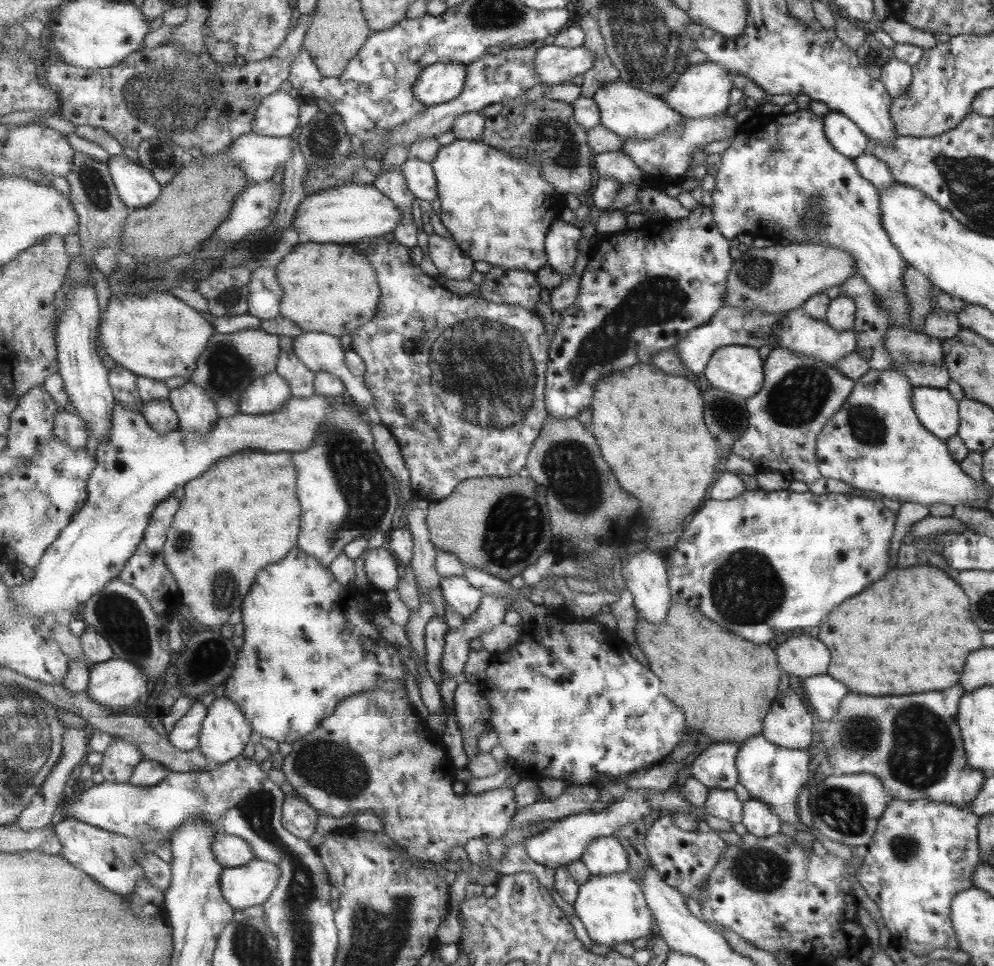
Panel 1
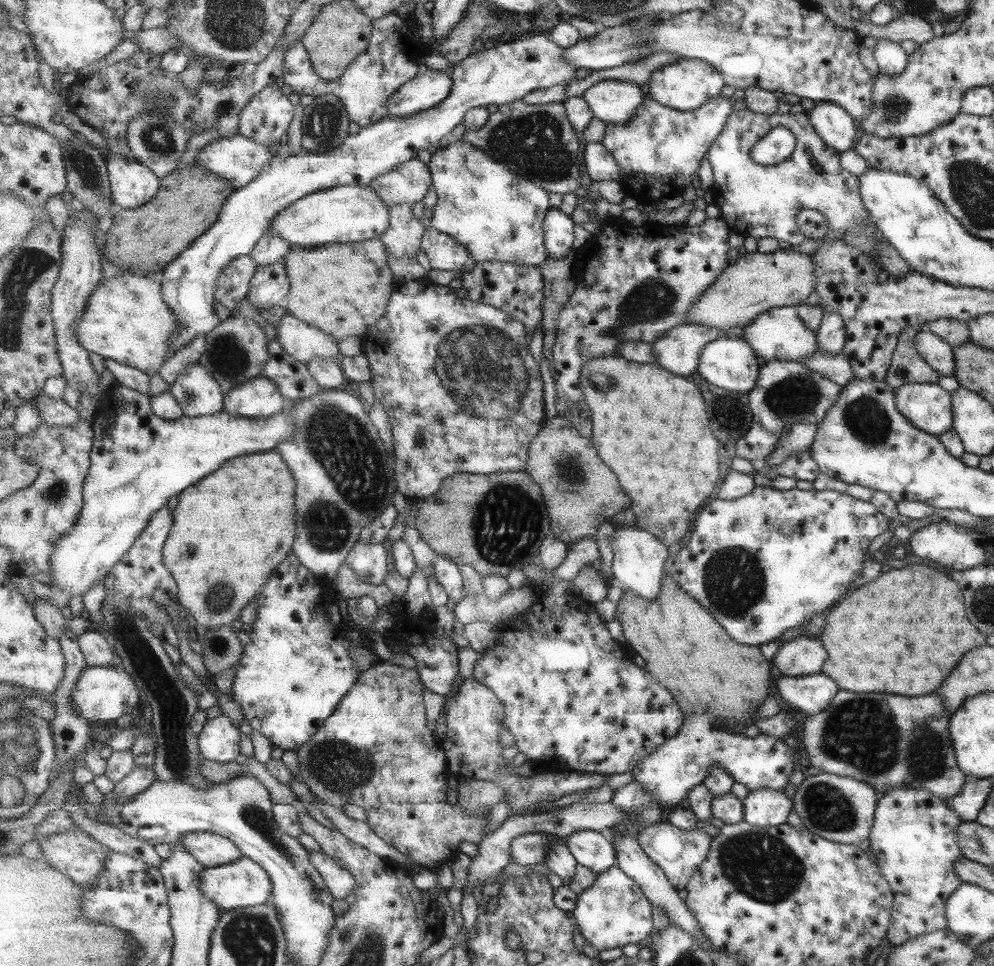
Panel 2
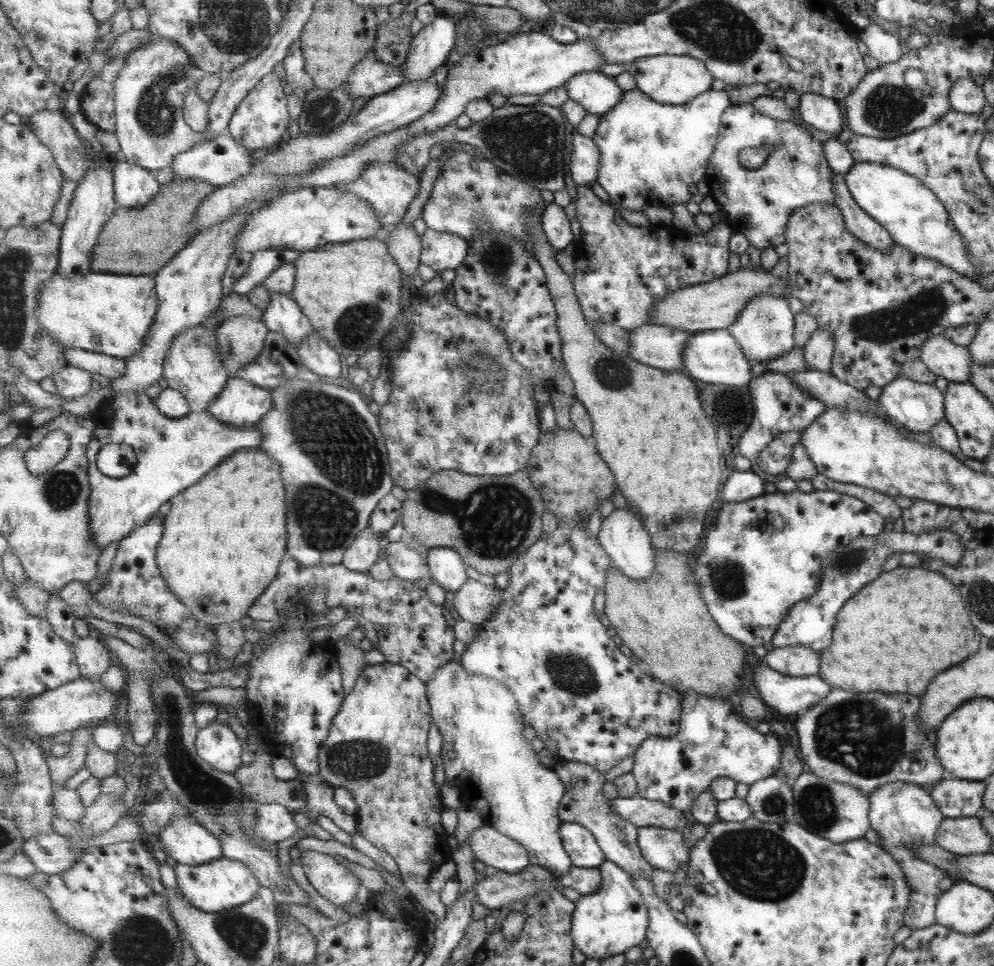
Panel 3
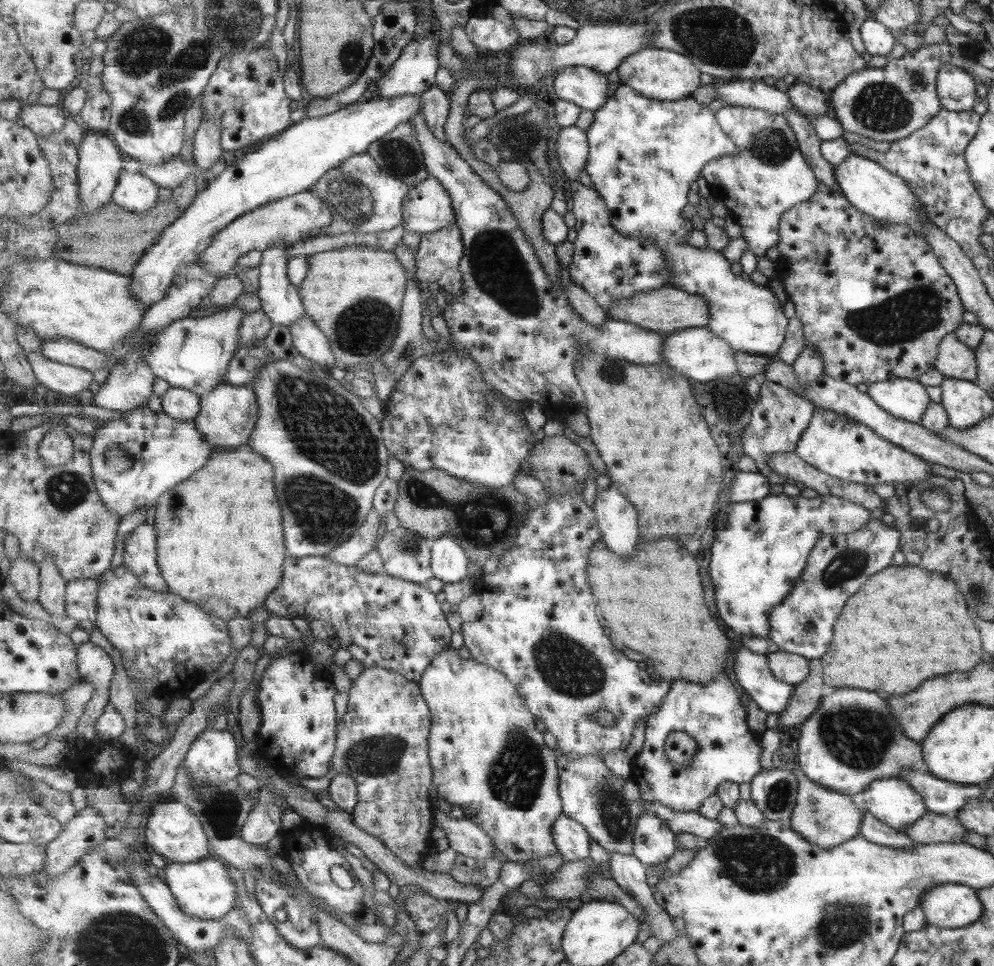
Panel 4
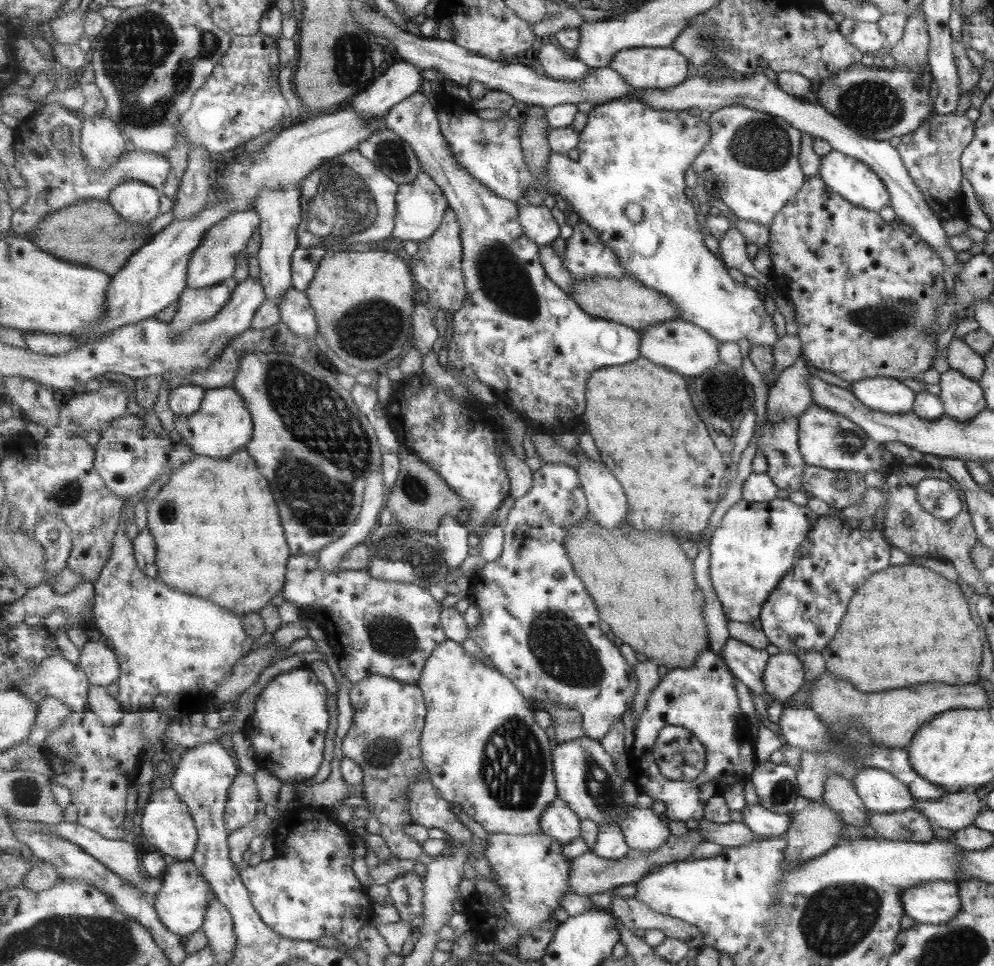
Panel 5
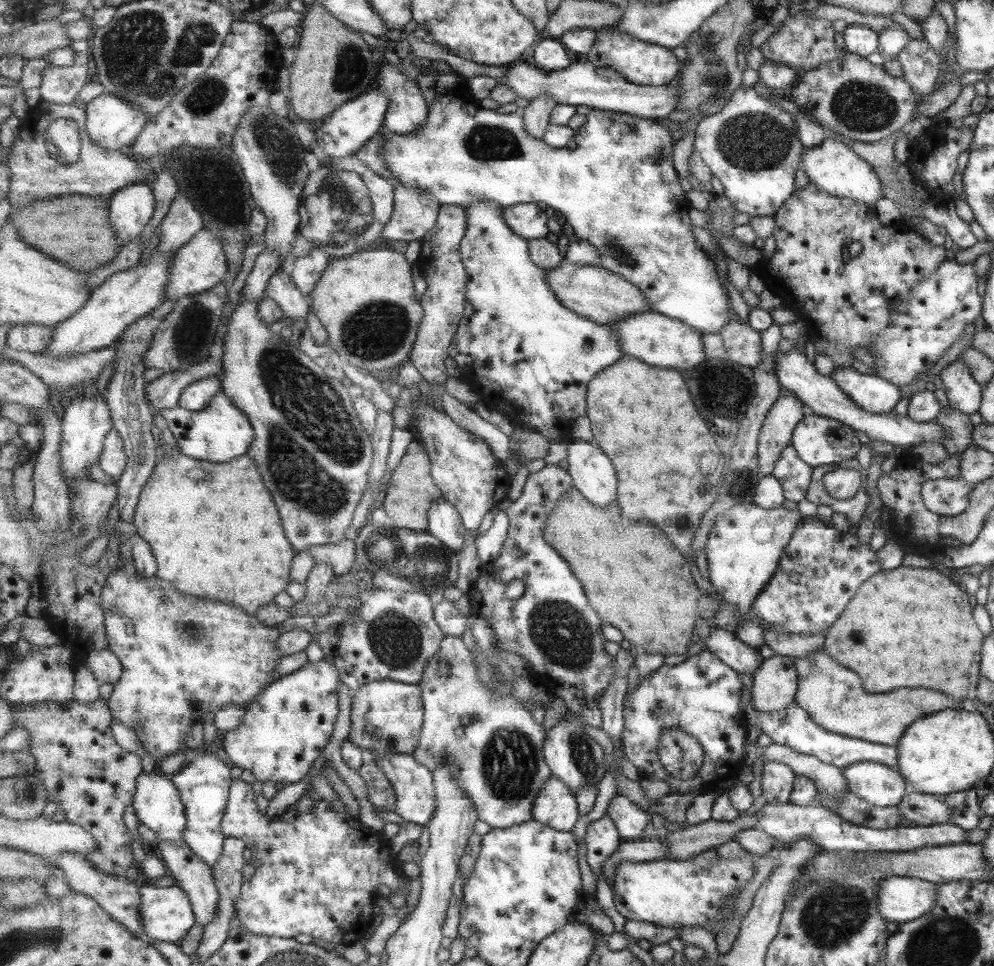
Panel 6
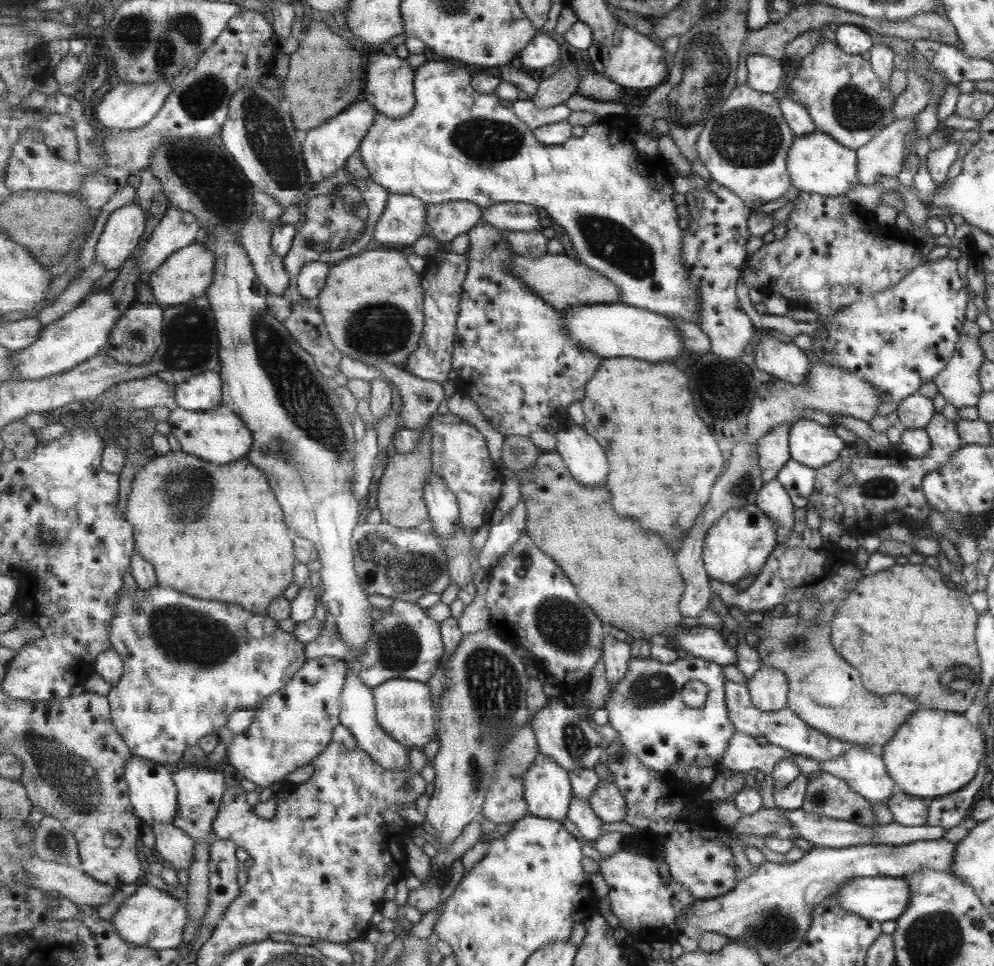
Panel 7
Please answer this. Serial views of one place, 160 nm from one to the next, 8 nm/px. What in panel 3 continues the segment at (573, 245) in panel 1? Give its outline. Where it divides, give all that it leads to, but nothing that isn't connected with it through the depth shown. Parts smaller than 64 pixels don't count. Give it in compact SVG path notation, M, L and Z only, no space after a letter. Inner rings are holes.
M549 203L543 212L542 219L544 220L546 235L557 251L566 249L574 241L573 224L567 218L565 208Z

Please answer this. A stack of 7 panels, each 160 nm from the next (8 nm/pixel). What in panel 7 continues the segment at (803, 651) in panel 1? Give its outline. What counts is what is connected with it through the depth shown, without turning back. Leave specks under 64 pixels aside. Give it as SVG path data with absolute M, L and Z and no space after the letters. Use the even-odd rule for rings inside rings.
M760 666L747 682L753 706L761 712L775 712L787 706L788 679L783 672Z

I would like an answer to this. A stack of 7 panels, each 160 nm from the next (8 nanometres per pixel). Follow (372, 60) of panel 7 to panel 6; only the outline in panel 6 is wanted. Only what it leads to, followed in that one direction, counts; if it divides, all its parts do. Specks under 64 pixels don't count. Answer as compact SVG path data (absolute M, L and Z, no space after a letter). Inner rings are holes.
M387 62L379 66L375 88L383 89L389 99L385 128L401 136L421 130L429 118L429 103L425 101L418 82L405 76L393 64Z

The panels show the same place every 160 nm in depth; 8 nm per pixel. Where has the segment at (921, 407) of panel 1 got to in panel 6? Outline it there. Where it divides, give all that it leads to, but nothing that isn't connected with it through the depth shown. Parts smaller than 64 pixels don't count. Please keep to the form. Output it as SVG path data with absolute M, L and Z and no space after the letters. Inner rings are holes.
M851 367L833 369L830 378L851 402L873 414L888 413L899 400L895 385L879 376L858 373Z

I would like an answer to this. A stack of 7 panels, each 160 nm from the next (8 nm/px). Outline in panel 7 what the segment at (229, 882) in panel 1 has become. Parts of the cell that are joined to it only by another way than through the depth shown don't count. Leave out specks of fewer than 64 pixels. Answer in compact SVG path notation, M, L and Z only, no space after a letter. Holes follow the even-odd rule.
M141 882L136 891L119 906L111 921L119 936L129 944L155 950L179 949L188 925L188 910L184 901Z

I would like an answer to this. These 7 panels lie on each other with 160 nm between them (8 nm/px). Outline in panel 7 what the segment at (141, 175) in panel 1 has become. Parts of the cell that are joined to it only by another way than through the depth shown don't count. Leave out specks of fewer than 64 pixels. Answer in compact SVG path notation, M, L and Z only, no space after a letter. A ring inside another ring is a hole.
M137 197L131 204L113 211L99 237L94 261L107 270L120 270L138 248L146 224Z

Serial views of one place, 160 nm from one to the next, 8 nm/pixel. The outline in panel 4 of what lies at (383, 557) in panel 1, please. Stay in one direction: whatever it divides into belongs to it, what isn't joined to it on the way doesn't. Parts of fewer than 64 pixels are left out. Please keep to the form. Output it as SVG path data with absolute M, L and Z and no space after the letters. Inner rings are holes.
M373 508L366 516L364 525L358 528L354 535L347 541L335 548L327 558L331 561L347 566L357 567L357 562L376 549L383 532L383 518L378 510Z

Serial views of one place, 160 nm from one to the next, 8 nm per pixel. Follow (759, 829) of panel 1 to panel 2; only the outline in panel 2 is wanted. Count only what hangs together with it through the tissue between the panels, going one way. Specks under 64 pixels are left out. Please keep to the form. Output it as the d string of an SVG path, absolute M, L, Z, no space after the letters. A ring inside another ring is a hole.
M760 788L750 791L743 804L745 821L765 828L785 823L787 814L791 812L792 799L781 791Z

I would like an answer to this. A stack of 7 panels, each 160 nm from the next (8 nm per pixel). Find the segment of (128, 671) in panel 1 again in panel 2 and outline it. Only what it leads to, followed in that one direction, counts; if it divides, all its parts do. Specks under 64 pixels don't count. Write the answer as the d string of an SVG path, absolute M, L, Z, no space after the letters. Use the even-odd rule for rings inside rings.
M112 665L87 667L77 679L73 690L73 706L77 716L88 722L114 722L127 713L134 713L139 706L139 689L126 670L119 670Z

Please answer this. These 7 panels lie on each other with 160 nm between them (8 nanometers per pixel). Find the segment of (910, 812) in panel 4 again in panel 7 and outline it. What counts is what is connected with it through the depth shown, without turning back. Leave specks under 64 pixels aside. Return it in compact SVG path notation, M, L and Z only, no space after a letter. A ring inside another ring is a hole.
M857 744L832 759L819 761L819 770L842 780L849 789L870 802L884 802L892 795L894 782L889 778L882 761L882 746L858 747Z

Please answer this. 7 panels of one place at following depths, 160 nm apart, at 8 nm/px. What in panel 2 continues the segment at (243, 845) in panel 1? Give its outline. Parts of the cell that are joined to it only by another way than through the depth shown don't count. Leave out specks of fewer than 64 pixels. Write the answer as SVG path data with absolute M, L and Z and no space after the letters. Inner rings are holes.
M188 832L180 842L206 868L223 866L242 856L233 841L213 832Z

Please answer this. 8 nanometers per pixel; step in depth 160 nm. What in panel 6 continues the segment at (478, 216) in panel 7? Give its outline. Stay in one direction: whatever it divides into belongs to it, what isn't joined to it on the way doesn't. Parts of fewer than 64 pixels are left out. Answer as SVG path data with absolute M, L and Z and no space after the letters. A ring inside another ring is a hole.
M443 205L437 224L421 240L424 250L421 251L418 267L427 279L427 290L421 296L425 317L409 360L423 380L441 386L449 378L445 362L450 357L449 350L464 318L467 303L466 294L471 277L462 260L460 248L468 231L468 221L465 207Z

